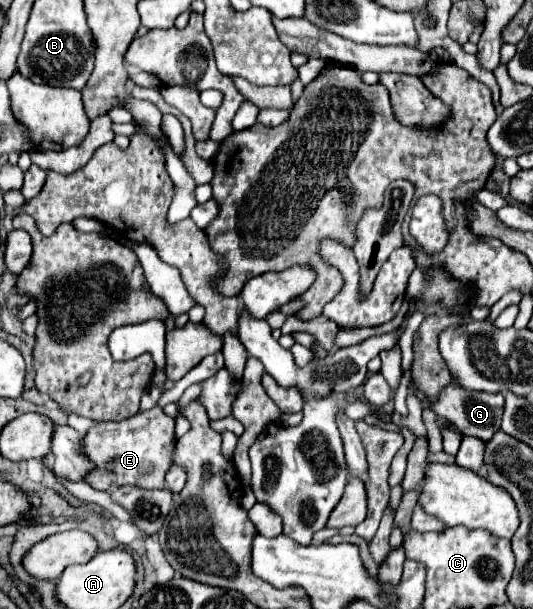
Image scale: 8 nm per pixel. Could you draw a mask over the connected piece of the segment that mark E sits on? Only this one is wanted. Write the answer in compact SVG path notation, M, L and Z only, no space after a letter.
M158 406L148 412L138 412L124 422L98 422L80 440L82 456L94 464L86 484L94 490L110 490L114 486L164 488L164 476L172 466L174 444L174 418L166 416Z

